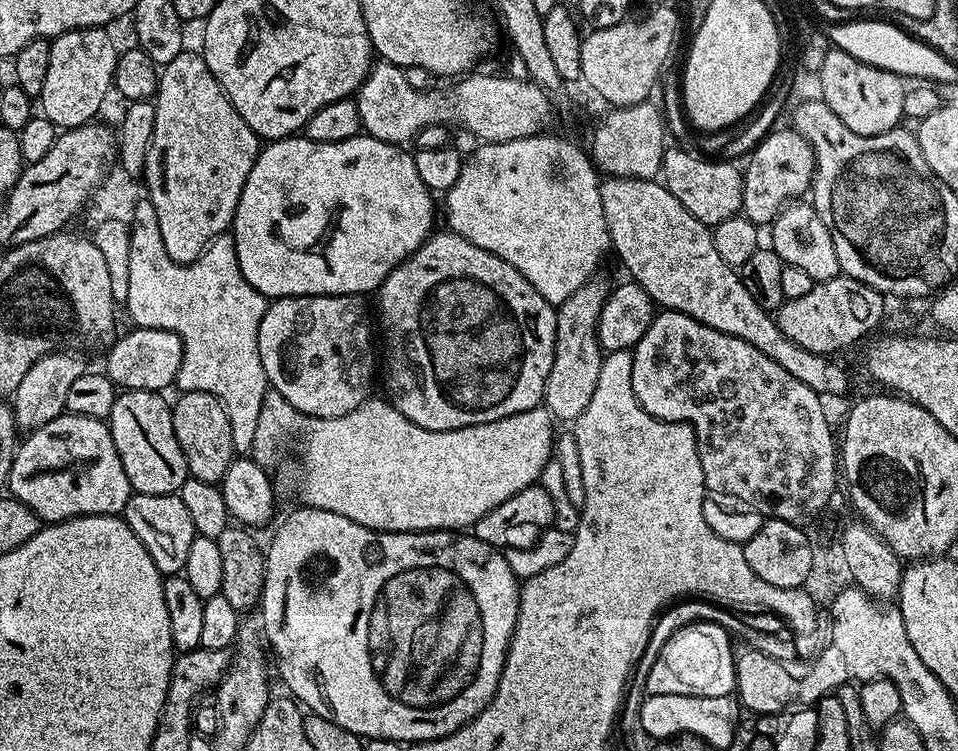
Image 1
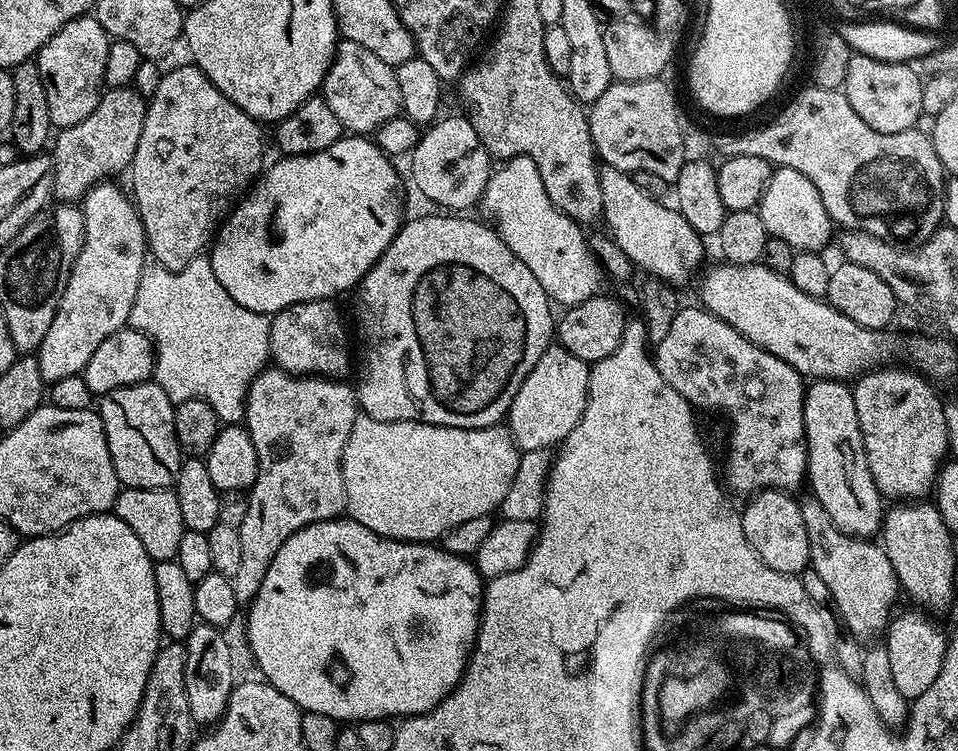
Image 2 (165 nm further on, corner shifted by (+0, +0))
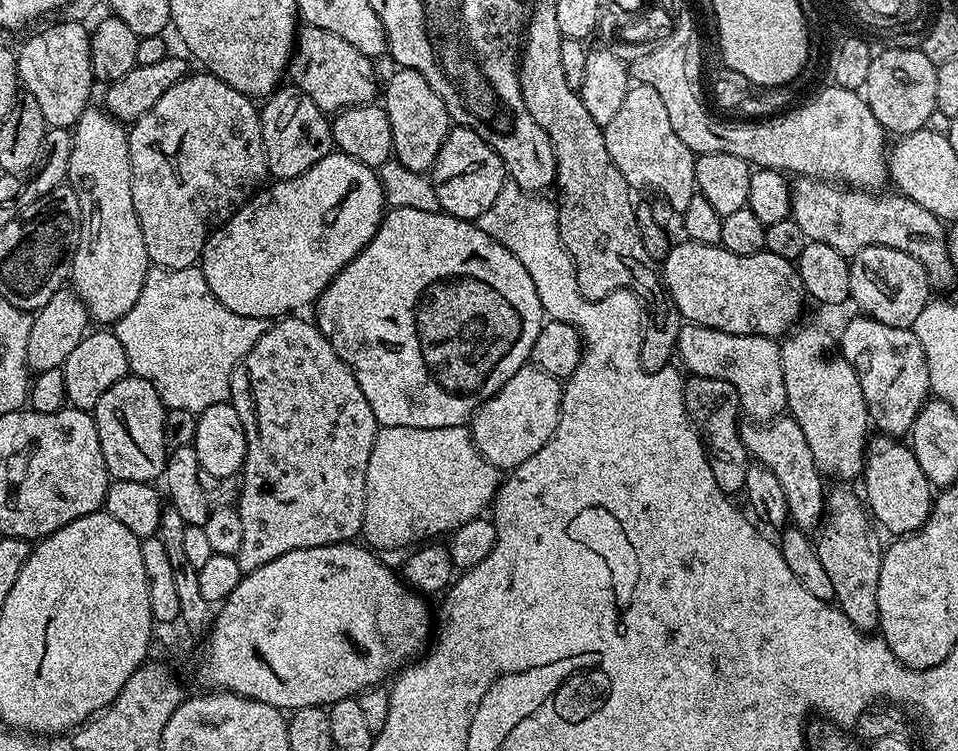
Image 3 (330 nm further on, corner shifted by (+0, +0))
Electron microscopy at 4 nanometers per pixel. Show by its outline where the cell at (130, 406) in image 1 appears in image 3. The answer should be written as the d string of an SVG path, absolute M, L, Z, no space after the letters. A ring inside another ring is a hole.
M131 374L114 382L114 386L110 386L110 390L98 398L94 419L98 442L102 446L102 458L112 480L151 484L163 477L170 451L163 434L165 411L156 387L141 376Z

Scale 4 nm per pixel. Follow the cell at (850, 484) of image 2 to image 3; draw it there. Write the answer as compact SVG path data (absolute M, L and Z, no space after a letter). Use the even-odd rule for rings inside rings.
M802 326L793 329L780 344L782 358L782 374L786 382L787 411L793 420L802 426L802 435L814 456L818 470L825 477L833 476L836 482L852 482L864 470L866 449L870 444L870 417L866 398L862 394L862 386L858 382L858 374L850 362L838 351L834 336L820 326Z

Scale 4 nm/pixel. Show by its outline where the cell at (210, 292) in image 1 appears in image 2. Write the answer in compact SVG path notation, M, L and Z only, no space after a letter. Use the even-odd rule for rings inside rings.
M207 255L195 256L180 272L166 270L155 262L149 263L138 282L138 294L134 294L128 324L151 338L152 347L156 349L154 380L166 390L173 405L187 399L202 399L213 408L221 425L244 424L244 407L248 405L250 386L270 360L272 321L265 313L238 306L238 302L226 294L222 282L214 278L212 262Z

